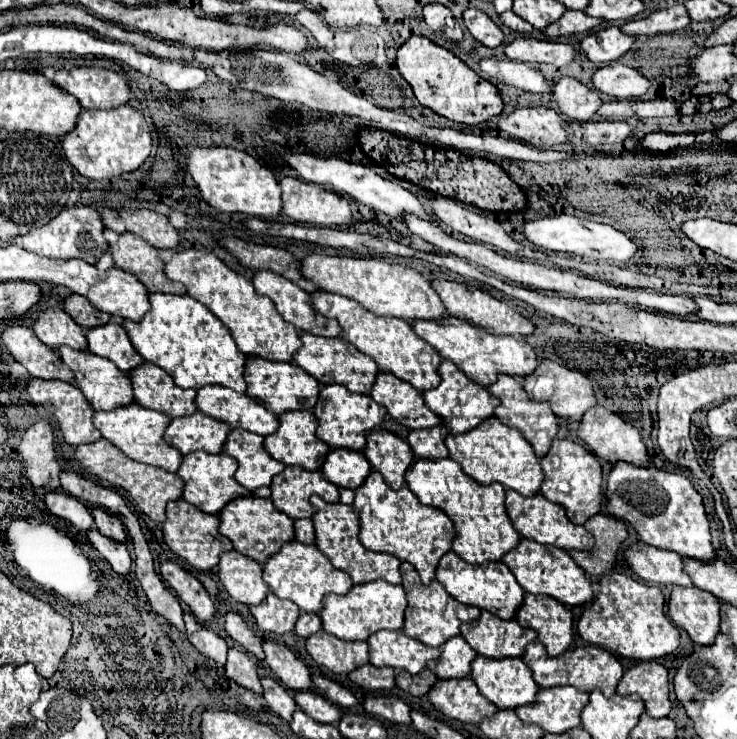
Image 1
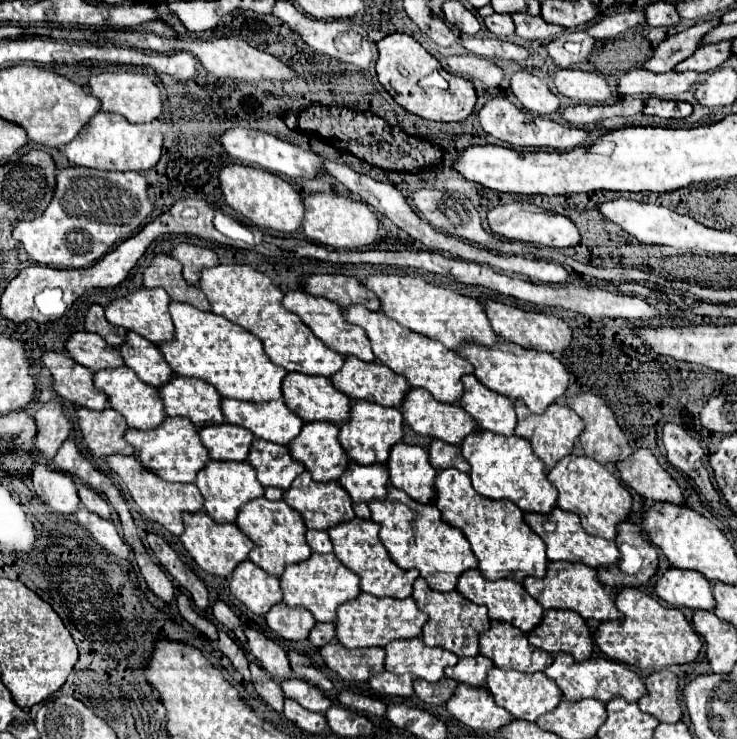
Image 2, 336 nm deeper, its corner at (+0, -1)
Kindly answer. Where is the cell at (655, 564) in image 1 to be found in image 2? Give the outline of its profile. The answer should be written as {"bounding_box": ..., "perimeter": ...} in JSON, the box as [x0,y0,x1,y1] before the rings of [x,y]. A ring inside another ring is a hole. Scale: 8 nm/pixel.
{"bounding_box":[654,567,716,611],"perimeter":[[[670,567],[658,579],[654,591],[670,607],[688,607],[694,611],[712,611],[716,607],[712,585],[702,575],[696,575],[696,571],[680,571]]]}

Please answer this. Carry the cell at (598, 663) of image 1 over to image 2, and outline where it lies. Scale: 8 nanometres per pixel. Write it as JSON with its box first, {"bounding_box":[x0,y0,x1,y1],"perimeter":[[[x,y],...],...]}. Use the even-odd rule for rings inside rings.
{"bounding_box":[544,653,646,703],"perimeter":[[[558,653],[554,657],[552,667],[548,667],[548,671],[544,671],[552,681],[556,681],[556,685],[562,691],[562,699],[564,701],[580,701],[580,699],[598,699],[602,703],[608,703],[612,697],[624,697],[628,703],[638,701],[642,695],[646,695],[646,685],[642,683],[640,675],[636,671],[632,671],[630,667],[624,667],[624,663],[616,663],[612,659],[606,657],[592,657],[586,661],[576,661],[572,655],[568,653]]]}

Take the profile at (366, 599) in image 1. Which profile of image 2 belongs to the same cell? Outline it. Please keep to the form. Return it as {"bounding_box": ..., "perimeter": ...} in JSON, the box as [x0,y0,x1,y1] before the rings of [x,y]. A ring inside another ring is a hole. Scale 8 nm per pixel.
{"bounding_box":[336,593,428,649],"perimeter":[[[362,593],[358,599],[348,601],[338,611],[336,621],[336,639],[348,649],[360,647],[386,647],[390,641],[396,639],[412,639],[422,635],[422,627],[428,621],[428,615],[420,611],[412,597],[408,599],[392,599],[392,597],[374,597]]]}

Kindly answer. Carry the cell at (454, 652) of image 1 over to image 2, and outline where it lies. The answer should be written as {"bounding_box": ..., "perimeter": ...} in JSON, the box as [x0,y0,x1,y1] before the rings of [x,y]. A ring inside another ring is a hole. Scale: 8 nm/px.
{"bounding_box":[450,655,494,687],"perimeter":[[[476,655],[476,657],[462,657],[456,667],[450,669],[450,675],[466,685],[472,687],[482,687],[482,683],[486,683],[488,671],[494,667],[494,663],[484,657],[484,655]]]}

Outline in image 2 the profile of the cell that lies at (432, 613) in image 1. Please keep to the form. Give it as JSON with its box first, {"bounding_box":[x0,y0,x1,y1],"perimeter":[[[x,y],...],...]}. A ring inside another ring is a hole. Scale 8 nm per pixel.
{"bounding_box":[412,577,490,657],"perimeter":[[[418,577],[418,581],[414,583],[412,597],[414,597],[418,609],[428,613],[428,617],[430,617],[428,623],[424,625],[424,629],[422,629],[422,641],[426,645],[448,649],[448,651],[456,653],[458,657],[472,657],[472,655],[480,653],[478,651],[478,637],[480,637],[482,631],[486,631],[490,627],[488,613],[482,605],[470,603],[458,591],[452,591],[452,593],[432,591],[422,577]]]}

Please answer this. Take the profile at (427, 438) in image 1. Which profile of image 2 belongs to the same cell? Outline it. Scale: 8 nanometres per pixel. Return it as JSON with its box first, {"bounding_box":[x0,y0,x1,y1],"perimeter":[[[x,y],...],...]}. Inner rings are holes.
{"bounding_box":[428,439,470,473],"perimeter":[[[434,439],[428,453],[430,453],[430,463],[432,463],[432,467],[436,467],[438,471],[448,469],[448,467],[454,467],[454,469],[464,471],[464,473],[470,471],[470,465],[468,465],[468,461],[462,457],[462,451],[460,451],[458,445],[450,445],[450,443],[444,443],[444,441],[440,441],[440,439]]]}

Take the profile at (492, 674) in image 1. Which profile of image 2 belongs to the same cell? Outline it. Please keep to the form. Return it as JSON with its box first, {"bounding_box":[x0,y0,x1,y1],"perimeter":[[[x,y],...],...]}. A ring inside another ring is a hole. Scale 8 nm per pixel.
{"bounding_box":[488,667,562,723],"perimeter":[[[494,667],[488,675],[488,689],[500,707],[510,711],[516,719],[524,719],[532,723],[540,715],[556,709],[562,699],[562,691],[558,689],[558,685],[552,679],[548,679],[544,673],[520,673],[520,671],[506,671]]]}

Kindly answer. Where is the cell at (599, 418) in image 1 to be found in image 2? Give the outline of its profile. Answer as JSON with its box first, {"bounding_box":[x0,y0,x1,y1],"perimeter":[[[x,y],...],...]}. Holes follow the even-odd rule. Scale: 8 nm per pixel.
{"bounding_box":[616,449,684,505],"perimeter":[[[638,449],[632,457],[616,465],[622,481],[646,501],[668,501],[682,505],[684,495],[680,485],[648,449]]]}

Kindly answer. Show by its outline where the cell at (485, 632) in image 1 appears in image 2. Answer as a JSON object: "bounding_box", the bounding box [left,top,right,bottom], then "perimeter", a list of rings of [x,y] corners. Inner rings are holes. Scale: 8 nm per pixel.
{"bounding_box":[480,621,554,673],"perimeter":[[[492,621],[490,629],[480,635],[480,653],[500,669],[524,673],[544,671],[554,661],[550,653],[532,647],[520,629],[506,621]]]}

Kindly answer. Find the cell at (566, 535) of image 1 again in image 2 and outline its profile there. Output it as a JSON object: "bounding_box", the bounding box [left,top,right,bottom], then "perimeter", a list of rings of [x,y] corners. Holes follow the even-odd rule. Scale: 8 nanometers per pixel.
{"bounding_box":[524,507,620,567],"perimeter":[[[556,507],[552,513],[548,515],[528,515],[524,513],[524,521],[542,537],[542,541],[546,543],[546,553],[550,561],[570,561],[570,563],[584,563],[588,567],[610,567],[616,565],[620,561],[620,551],[616,547],[614,541],[602,539],[602,537],[594,537],[588,535],[582,525],[578,515],[572,515],[568,511],[562,511],[560,507]]]}

